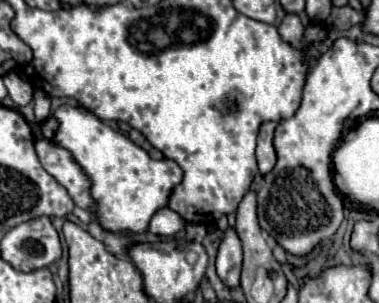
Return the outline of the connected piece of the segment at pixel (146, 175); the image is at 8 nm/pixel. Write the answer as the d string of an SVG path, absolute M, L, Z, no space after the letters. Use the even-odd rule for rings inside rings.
M64 104L60 106L54 116L58 118L58 130L54 134L54 142L60 144L62 148L70 150L72 156L76 158L76 162L84 168L84 172L90 176L92 180L92 198L98 204L98 222L100 226L104 226L106 230L118 232L118 230L130 230L130 232L144 232L148 228L148 222L152 218L152 214L160 208L164 208L168 204L168 194L170 190L182 180L182 168L174 162L174 160L152 160L148 156L148 152L144 152L140 146L136 146L128 136L118 134L116 130L108 128L102 124L102 120L90 112L84 106L70 106Z

